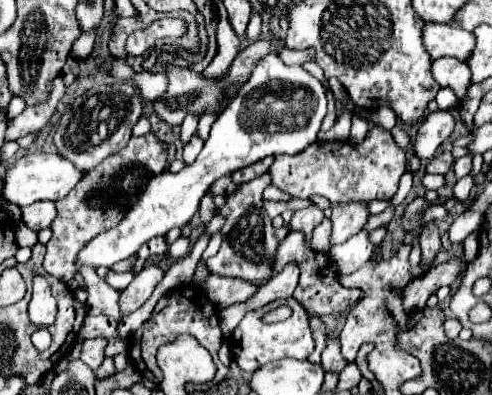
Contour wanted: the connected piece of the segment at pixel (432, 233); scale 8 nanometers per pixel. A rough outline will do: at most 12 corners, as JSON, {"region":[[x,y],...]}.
{"region":[[427,222],[419,236],[421,264],[431,266],[441,252],[437,222]]}

